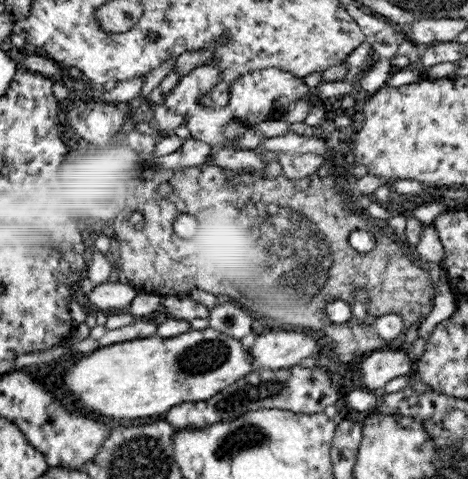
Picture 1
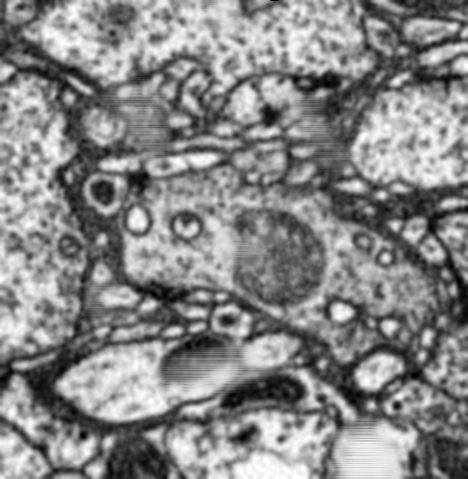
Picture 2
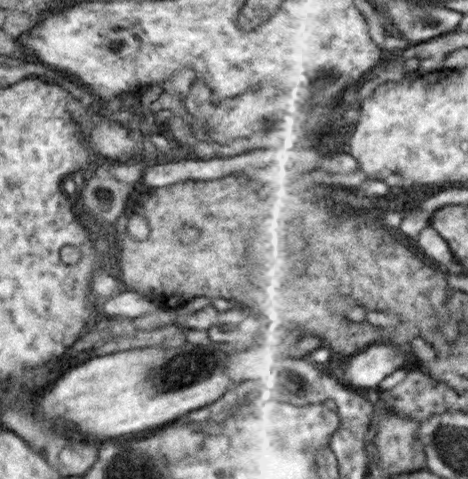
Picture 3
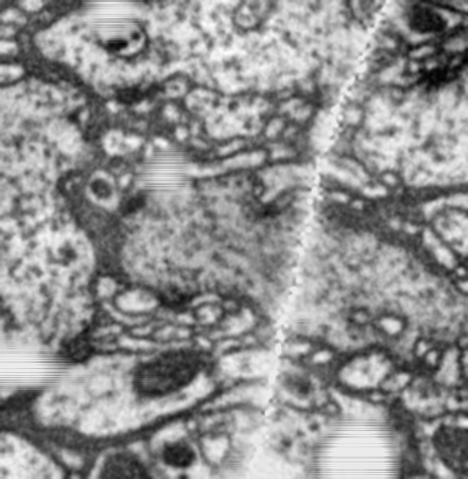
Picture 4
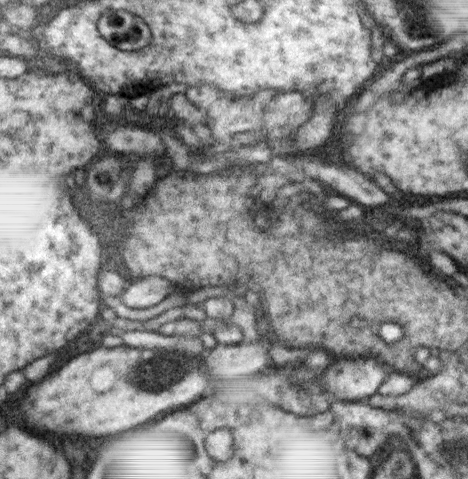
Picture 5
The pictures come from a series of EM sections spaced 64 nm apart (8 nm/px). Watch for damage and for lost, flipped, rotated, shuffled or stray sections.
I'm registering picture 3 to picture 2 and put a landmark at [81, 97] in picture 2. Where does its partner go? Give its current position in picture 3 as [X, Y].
[81, 105]

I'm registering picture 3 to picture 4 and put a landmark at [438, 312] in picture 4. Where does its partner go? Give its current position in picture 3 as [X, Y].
[436, 310]

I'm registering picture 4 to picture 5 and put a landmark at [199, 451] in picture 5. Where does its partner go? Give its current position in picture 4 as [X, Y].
[197, 457]

